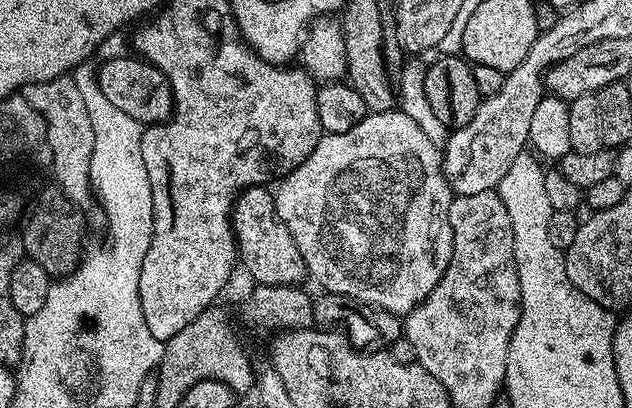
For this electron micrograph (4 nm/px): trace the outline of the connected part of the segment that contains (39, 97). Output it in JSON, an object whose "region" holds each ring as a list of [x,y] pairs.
{"region":[[[70,77],[55,78],[45,82],[29,82],[24,87],[23,96],[46,120],[48,152],[52,162],[52,174],[55,183],[62,187],[70,201],[81,208],[93,205],[94,191],[90,180],[90,160],[94,156],[94,128],[90,125],[90,116],[86,113],[86,100],[78,92],[78,84]]]}

